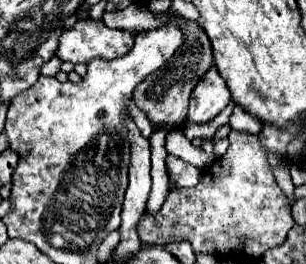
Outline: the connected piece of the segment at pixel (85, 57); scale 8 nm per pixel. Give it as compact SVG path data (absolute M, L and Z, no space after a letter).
M76 21L72 29L60 35L56 57L70 63L90 63L92 59L116 59L126 55L134 45L130 31L110 29L102 21Z

